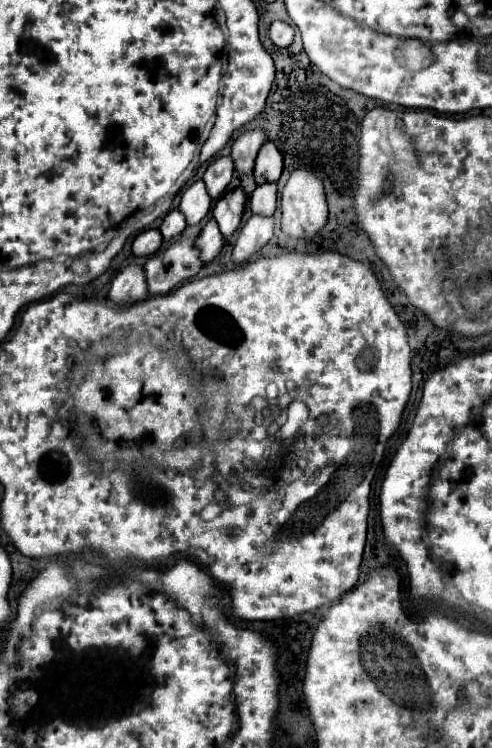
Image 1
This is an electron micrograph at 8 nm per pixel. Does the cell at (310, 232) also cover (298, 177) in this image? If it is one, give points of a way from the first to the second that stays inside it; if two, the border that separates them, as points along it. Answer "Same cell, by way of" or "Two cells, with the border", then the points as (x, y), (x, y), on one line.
Same cell, by way of (316, 226), (312, 210)

